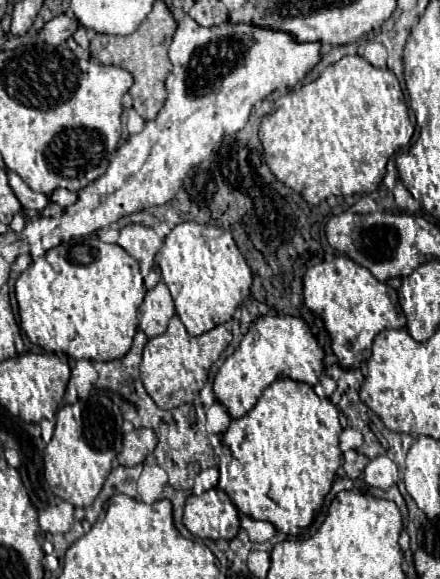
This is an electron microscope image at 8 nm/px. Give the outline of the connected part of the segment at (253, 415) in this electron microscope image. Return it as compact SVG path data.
M291 378L275 380L257 400L257 404L243 416L231 422L229 430L223 434L223 454L219 458L219 488L227 490L239 512L253 520L271 522L279 532L287 536L297 536L307 528L325 496L329 494L337 470L341 466L339 448L339 410L327 398L319 398L311 386L295 382Z

